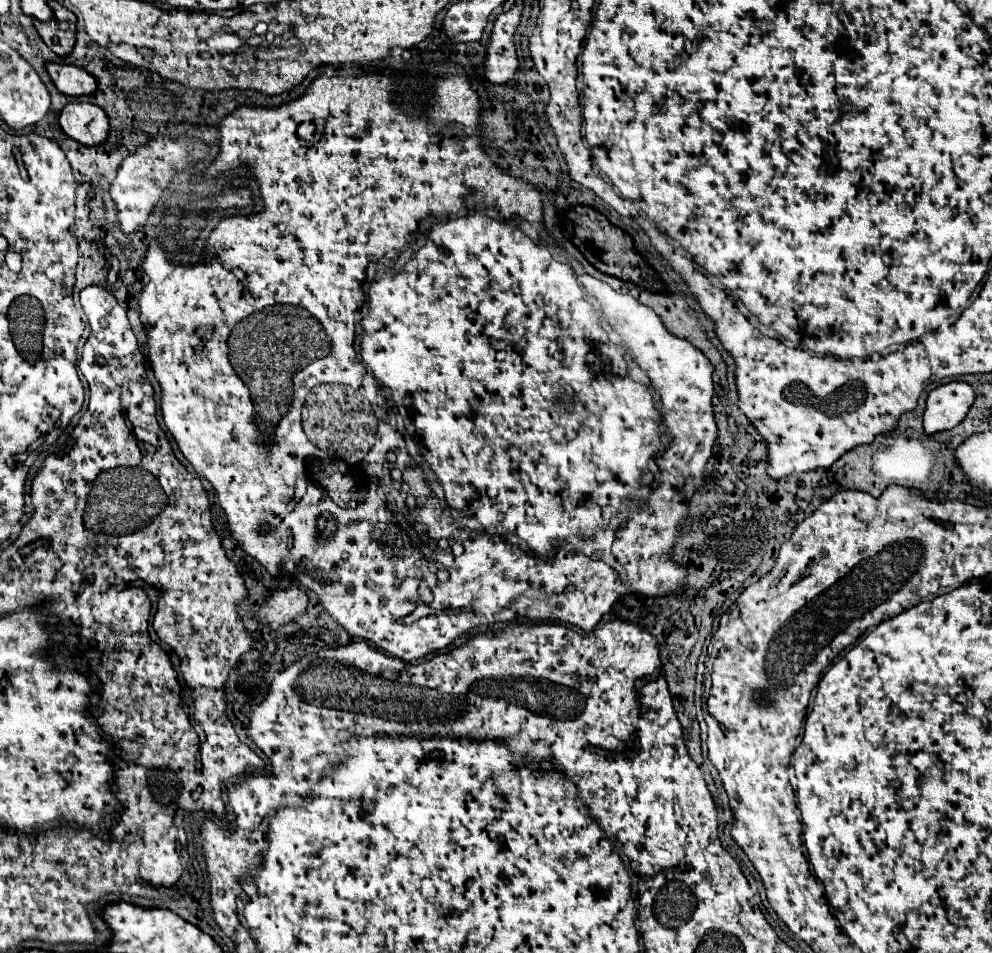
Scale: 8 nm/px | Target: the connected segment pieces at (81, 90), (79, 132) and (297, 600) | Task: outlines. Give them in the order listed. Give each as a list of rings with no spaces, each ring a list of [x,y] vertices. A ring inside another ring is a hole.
[[[51,62],[47,64],[47,72],[61,94],[83,96],[83,94],[93,94],[97,90],[97,80],[79,66]]]
[[[67,104],[61,110],[59,124],[69,138],[83,146],[99,146],[109,136],[109,116],[95,104]]]
[[[291,586],[287,590],[273,592],[267,606],[261,608],[255,616],[261,622],[267,622],[271,626],[279,626],[279,624],[291,622],[297,616],[301,616],[305,612],[305,608],[307,608],[307,594],[301,588]]]

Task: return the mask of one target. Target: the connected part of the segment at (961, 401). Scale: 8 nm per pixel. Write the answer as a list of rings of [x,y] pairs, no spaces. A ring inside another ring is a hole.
[[[953,380],[931,390],[923,414],[923,428],[927,434],[949,430],[957,426],[975,400],[975,392],[967,382]]]

